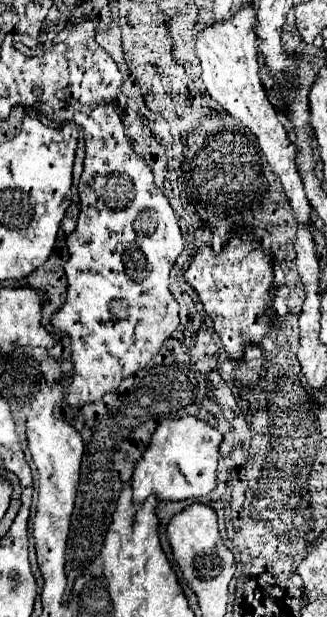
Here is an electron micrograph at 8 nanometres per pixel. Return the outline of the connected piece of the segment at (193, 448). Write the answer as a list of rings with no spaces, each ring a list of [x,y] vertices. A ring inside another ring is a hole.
[[[194,417],[160,423],[152,433],[152,439],[142,453],[142,459],[138,461],[130,481],[134,503],[144,503],[148,495],[156,495],[158,501],[184,501],[208,495],[216,487],[220,441],[222,435],[214,427]]]

